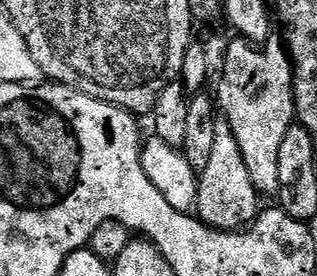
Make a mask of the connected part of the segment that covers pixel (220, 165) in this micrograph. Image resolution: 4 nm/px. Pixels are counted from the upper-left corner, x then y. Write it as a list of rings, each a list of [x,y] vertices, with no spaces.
[[[218,119],[213,153],[207,161],[207,170],[203,170],[197,177],[195,215],[209,228],[217,228],[220,232],[235,232],[244,229],[257,219],[259,215],[257,199],[259,193],[255,182],[251,182],[247,162],[243,162],[243,150],[239,150],[239,142],[235,142],[235,134],[228,120]]]

